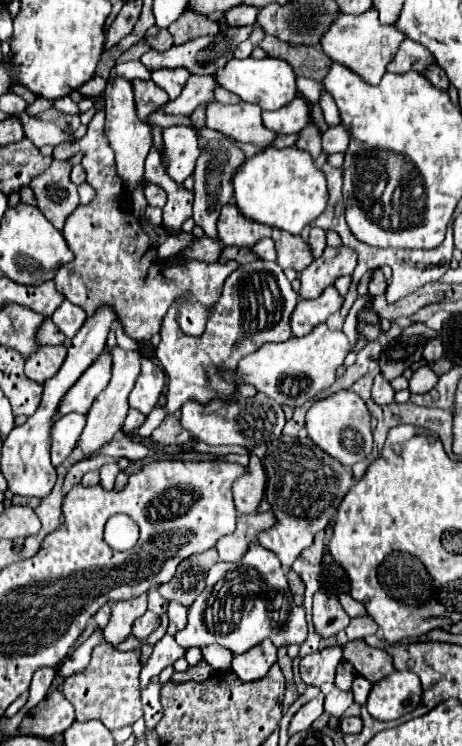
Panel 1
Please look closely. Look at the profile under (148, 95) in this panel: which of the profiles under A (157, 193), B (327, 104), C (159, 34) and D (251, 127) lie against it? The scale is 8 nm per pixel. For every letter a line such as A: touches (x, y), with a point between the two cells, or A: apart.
A: apart
B: apart
C: apart
D: apart

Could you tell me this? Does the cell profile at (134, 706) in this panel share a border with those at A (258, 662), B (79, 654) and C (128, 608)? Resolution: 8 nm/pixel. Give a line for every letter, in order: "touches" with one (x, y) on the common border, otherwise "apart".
A: apart
B: touches (87, 665)
C: touches (110, 644)

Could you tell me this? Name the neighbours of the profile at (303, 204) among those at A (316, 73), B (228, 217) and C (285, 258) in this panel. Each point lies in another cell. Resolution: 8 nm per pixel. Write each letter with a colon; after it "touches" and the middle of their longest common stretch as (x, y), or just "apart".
A: apart
B: touches (250, 218)
C: touches (290, 233)

